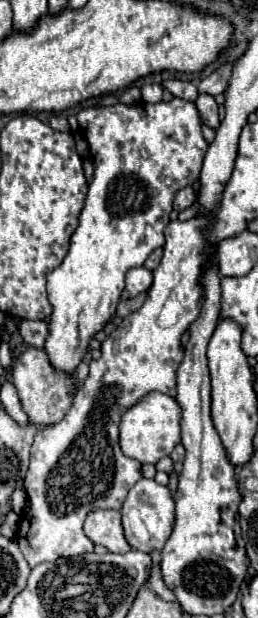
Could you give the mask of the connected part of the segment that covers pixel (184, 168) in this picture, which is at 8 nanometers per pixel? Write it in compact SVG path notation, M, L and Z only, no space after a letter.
M182 98L158 104L140 102L134 106L94 106L80 110L76 118L88 140L96 170L94 180L88 186L78 228L70 238L70 250L62 264L48 274L46 282L52 316L48 322L50 332L44 352L48 354L52 368L64 374L76 374L76 368L90 352L90 342L94 336L114 318L126 272L142 266L148 254L164 244L164 228L170 222L172 200L180 188L194 186L200 180L200 168L208 148L208 142L202 136L202 120L194 108L194 102L186 102Z

